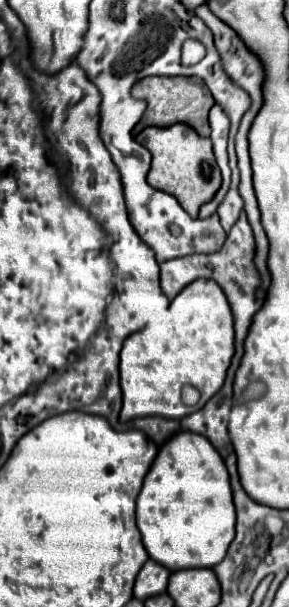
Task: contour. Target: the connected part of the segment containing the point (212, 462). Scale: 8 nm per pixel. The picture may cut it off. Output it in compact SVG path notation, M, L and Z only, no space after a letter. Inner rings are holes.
M178 432L164 442L136 500L136 526L150 558L166 566L170 572L184 568L214 568L222 562L230 542L234 540L234 524L236 512L232 504L230 476L214 446L194 432Z

